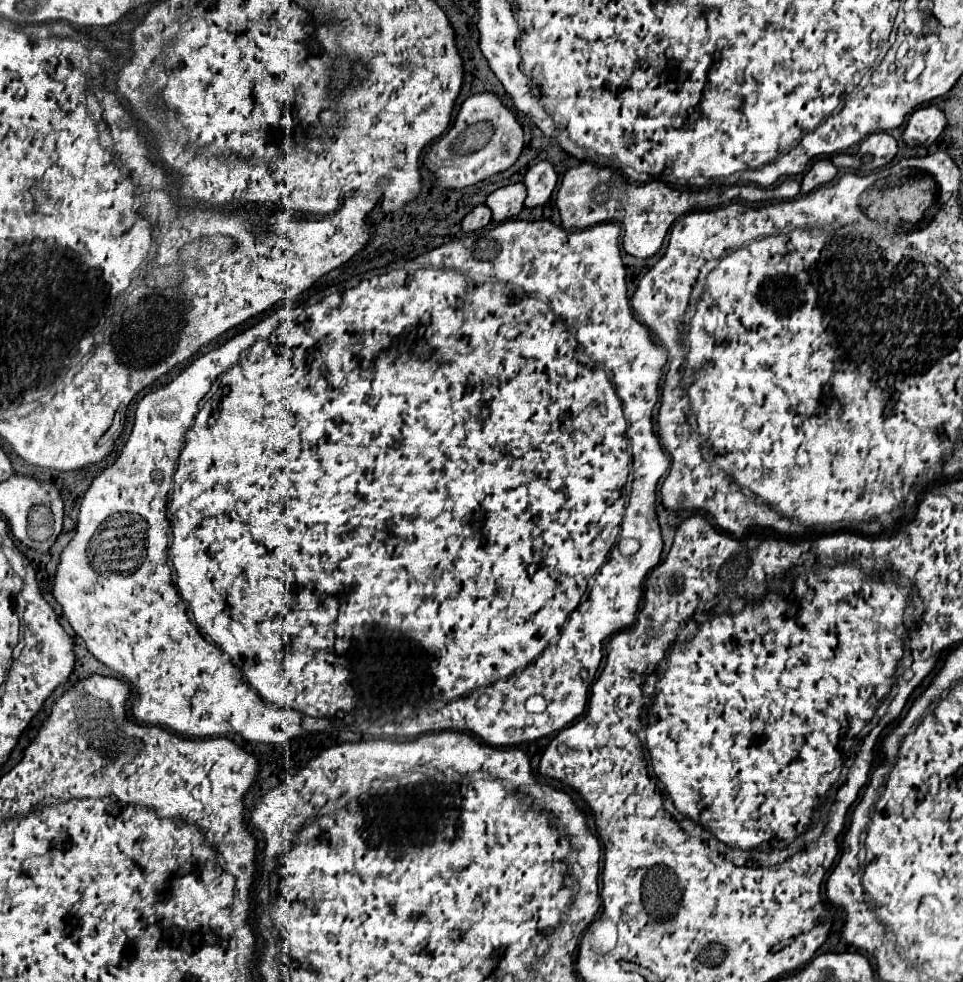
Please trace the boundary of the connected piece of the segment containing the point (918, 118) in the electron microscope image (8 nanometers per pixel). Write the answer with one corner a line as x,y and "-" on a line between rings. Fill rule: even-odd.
935,105
921,107
911,115
903,133
903,141
909,147
917,147
917,145
929,147
935,143
935,139
943,133
945,127
947,127
947,117
939,107

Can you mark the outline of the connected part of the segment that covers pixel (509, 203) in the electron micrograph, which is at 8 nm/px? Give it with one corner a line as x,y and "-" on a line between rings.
515,183
515,185
507,185
507,187
501,187
495,193
491,193
487,197
485,205
491,209
493,221
501,223
501,221
511,219
511,217
521,213
525,195
527,195
525,185
523,183

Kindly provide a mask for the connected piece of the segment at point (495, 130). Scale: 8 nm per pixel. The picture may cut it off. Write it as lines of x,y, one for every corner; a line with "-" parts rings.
477,93
477,95
471,95
463,101
455,121
453,121
453,127
441,137
441,141
433,141
431,147
427,149
425,153
425,159
423,159
423,165
425,169
429,169
433,173
433,179
435,179
435,189
439,191
455,191
455,189
465,189
465,187
471,187
479,181
485,181
505,169
509,169
519,153
523,149
523,129
521,125
517,123
515,115
499,101
497,95
493,93

